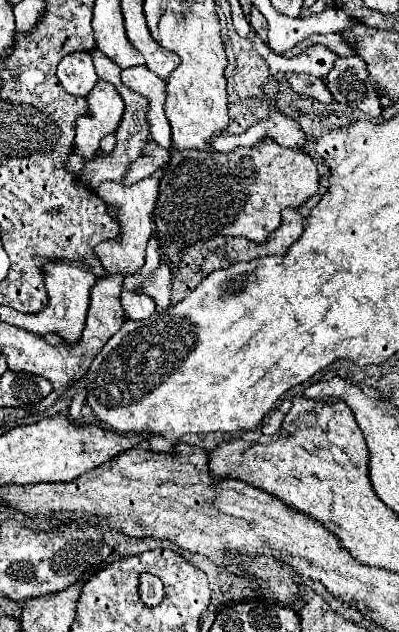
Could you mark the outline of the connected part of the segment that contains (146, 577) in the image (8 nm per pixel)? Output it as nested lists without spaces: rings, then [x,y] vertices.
[[[141,573],[139,575],[139,597],[143,601],[143,605],[147,607],[155,607],[163,601],[163,583],[151,575],[151,573]]]

